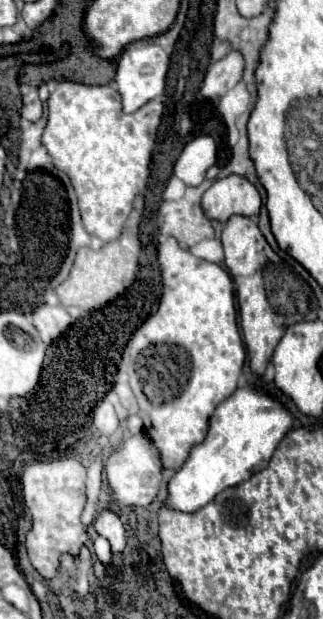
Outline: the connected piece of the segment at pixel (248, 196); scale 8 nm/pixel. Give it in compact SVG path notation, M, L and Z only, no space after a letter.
M228 175L212 183L202 197L202 209L206 217L216 221L228 221L232 215L256 217L260 211L258 189L240 175Z

